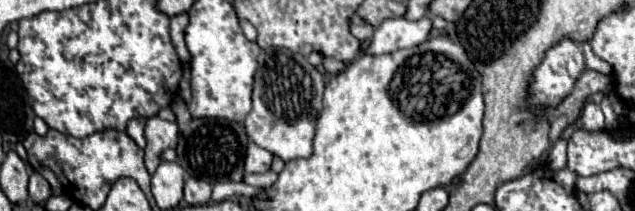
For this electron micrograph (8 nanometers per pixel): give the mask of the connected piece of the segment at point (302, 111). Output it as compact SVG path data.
M288 48L262 50L254 74L252 110L244 120L248 138L284 162L310 158L316 120L322 112L322 94L324 76L302 54Z

